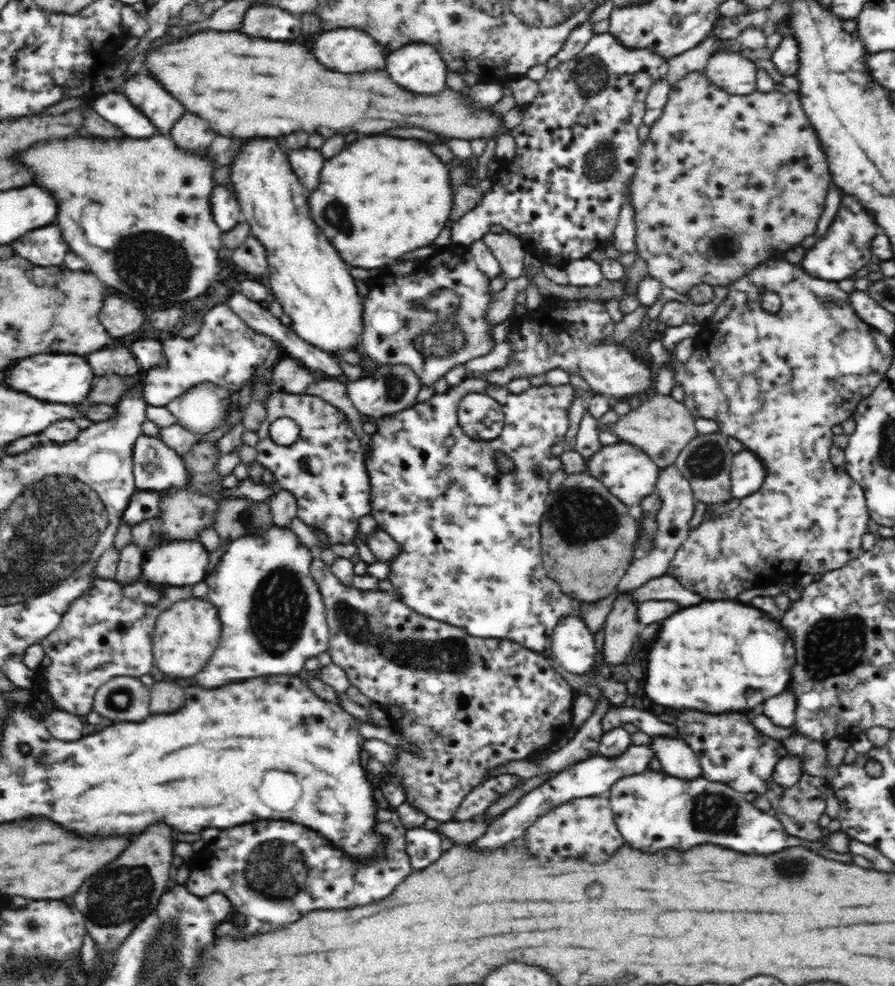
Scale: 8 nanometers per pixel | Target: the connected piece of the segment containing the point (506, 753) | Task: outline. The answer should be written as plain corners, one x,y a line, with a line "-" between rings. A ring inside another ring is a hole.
315,557
312,561
310,572
319,586
321,595
323,596
323,603
326,607
328,628
331,630
326,653
330,655
331,663
340,666
344,670
344,673
346,673
348,682
352,686
356,686
364,696
367,696
372,702
378,704
386,712
391,726
397,728
403,744
414,747
414,750
398,746
394,747
397,759
394,762
384,764
386,772
392,773
382,773
381,777
375,780
375,787
381,788
388,781
396,779
404,787
405,802
410,807
418,809
420,813
424,813
426,820
432,819
440,823
447,823
456,814
464,797
468,796
480,783
492,777
493,772
498,767
508,764
510,761
533,759
536,754
556,744
562,736
567,735
570,731
572,727
571,712
573,711
573,704
577,693
568,685
568,682
562,675
554,670
554,664
552,664
550,658
547,659
540,653
534,652
508,639
477,638
469,635
461,628
422,616
419,612
408,608
408,605
405,605
403,601
397,598
394,592
362,590
352,585
346,585
318,557

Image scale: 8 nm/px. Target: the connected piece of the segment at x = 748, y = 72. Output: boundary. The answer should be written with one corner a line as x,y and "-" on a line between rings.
740,52
713,54
704,68
707,79
716,87
732,95
746,96
757,92
755,62

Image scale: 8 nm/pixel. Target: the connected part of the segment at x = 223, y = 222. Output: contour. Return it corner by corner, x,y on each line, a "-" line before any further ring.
216,184
211,192
212,218
224,233
238,226
238,223
243,220
235,195
226,185

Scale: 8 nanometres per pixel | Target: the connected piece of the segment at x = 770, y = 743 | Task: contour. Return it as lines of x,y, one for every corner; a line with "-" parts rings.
678,712
676,726
678,736
699,756
703,777
712,782
727,784
736,792
768,792
774,784
776,763
786,754
782,742
762,734
753,723
756,714
728,712
728,714
704,714
704,712

